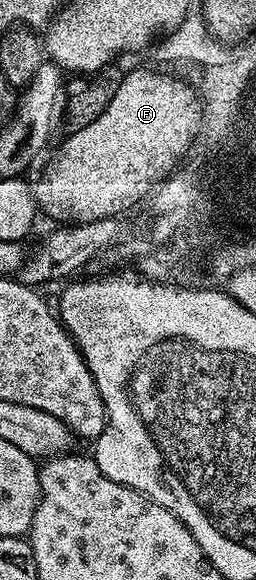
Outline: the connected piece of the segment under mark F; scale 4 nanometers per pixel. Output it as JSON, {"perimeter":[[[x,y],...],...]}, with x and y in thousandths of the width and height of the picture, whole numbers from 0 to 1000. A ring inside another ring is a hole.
{"perimeter":[[[520,119],[484,128],[477,141],[465,145],[465,153],[449,157],[434,178],[418,178],[418,191],[402,191],[402,198],[387,198],[387,205],[371,205],[371,212],[355,212],[320,222],[281,224],[266,233],[270,238],[242,247],[223,257],[223,266],[195,274],[176,284],[176,293],[160,298],[160,307],[148,312],[125,314],[129,334],[145,345],[145,359],[164,369],[176,367],[191,374],[211,374],[223,384],[297,384],[309,388],[355,384],[371,379],[402,379],[422,374],[469,376],[480,367],[496,366],[516,353],[535,353],[641,305],[672,307],[684,293],[711,283],[707,278],[738,264],[738,255],[750,253],[754,243],[773,241],[773,222],[785,216],[789,188],[785,169],[773,167],[773,159],[723,136],[703,133],[672,133],[660,126],[594,126],[582,119]]]}

